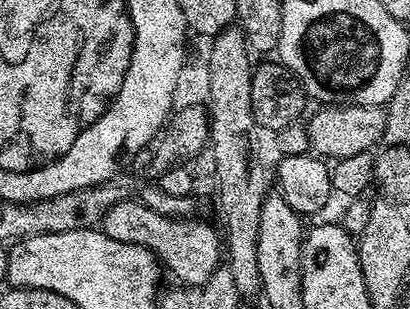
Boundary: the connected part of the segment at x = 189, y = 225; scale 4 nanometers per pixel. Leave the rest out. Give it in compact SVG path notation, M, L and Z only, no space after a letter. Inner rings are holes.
M136 198L119 201L107 209L99 222L100 230L115 241L143 245L161 260L178 284L200 289L223 263L223 239L218 228L204 223L200 217L173 218L157 213Z

